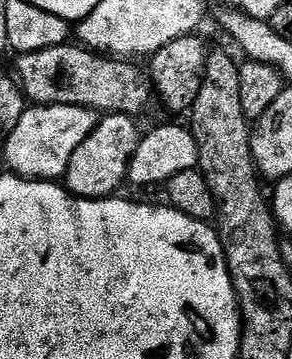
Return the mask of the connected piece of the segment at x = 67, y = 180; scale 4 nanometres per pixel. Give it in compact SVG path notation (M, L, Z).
M109 113L98 118L96 129L69 158L63 183L70 195L79 199L107 199L120 192L117 190L120 189L121 182L126 182L131 157L141 144L142 132L137 131L137 122L132 115Z

